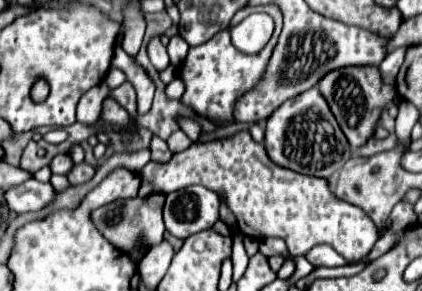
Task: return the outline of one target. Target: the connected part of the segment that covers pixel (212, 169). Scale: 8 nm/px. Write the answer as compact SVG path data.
M248 131L220 141L194 143L190 153L174 153L174 161L170 159L168 163L150 161L140 171L140 177L152 185L154 193L166 195L178 191L182 189L182 161L186 157L190 157L190 185L204 185L218 193L236 215L237 225L244 235L255 239L281 237L293 257L304 256L317 244L328 244L348 263L356 264L378 241L378 227L364 209L338 199L330 191L328 179L302 175L272 163L264 145L256 143Z

